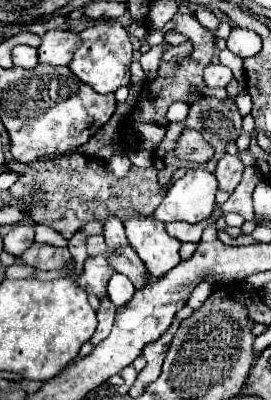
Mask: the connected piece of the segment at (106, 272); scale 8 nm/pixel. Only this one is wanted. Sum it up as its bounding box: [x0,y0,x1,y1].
[73,257,113,299]

